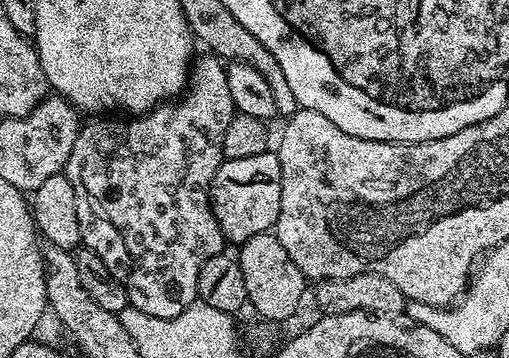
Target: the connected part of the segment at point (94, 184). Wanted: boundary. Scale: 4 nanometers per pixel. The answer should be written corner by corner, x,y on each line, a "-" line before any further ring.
203,54
200,60
198,57
194,61
186,89
178,98
160,102
150,112
128,119
131,121
128,122
124,132
122,132
123,124
119,120
103,120
100,122
99,128
95,124
84,123
77,134
77,142
73,142
73,154
69,154
65,174
69,178
69,182
73,182
73,194
77,198
77,222
81,226
82,247
97,254
97,258
101,258
101,262
105,262
105,266
109,266
113,278
117,278
117,282
121,282
121,286
125,286
128,305
153,318
177,318
177,314
181,314
181,310
196,303
199,294
201,266
205,266
205,262
209,262
209,258
220,255
224,251
223,231
211,209
211,183
213,182
213,174
217,174
220,164
224,161
225,130
229,127
229,122
233,122
236,114
233,97
229,95
229,78
224,61
214,54

